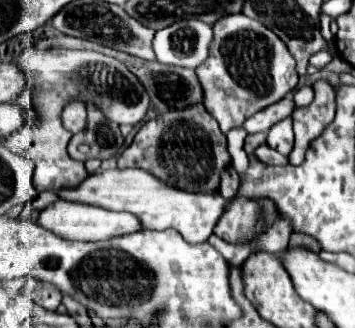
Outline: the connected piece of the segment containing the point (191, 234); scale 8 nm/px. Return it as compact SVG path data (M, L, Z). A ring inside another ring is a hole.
M116 168L116 170L92 174L84 182L80 182L76 188L58 190L58 198L68 200L68 202L100 206L100 208L116 210L116 212L132 212L134 216L138 216L138 222L142 228L148 228L148 230L174 228L184 236L184 240L188 244L202 244L208 240L208 236L212 234L212 230L218 222L218 216L222 216L224 204L226 204L226 200L222 196L192 194L186 190L166 186L152 174L142 172L138 168L130 168L130 170Z

